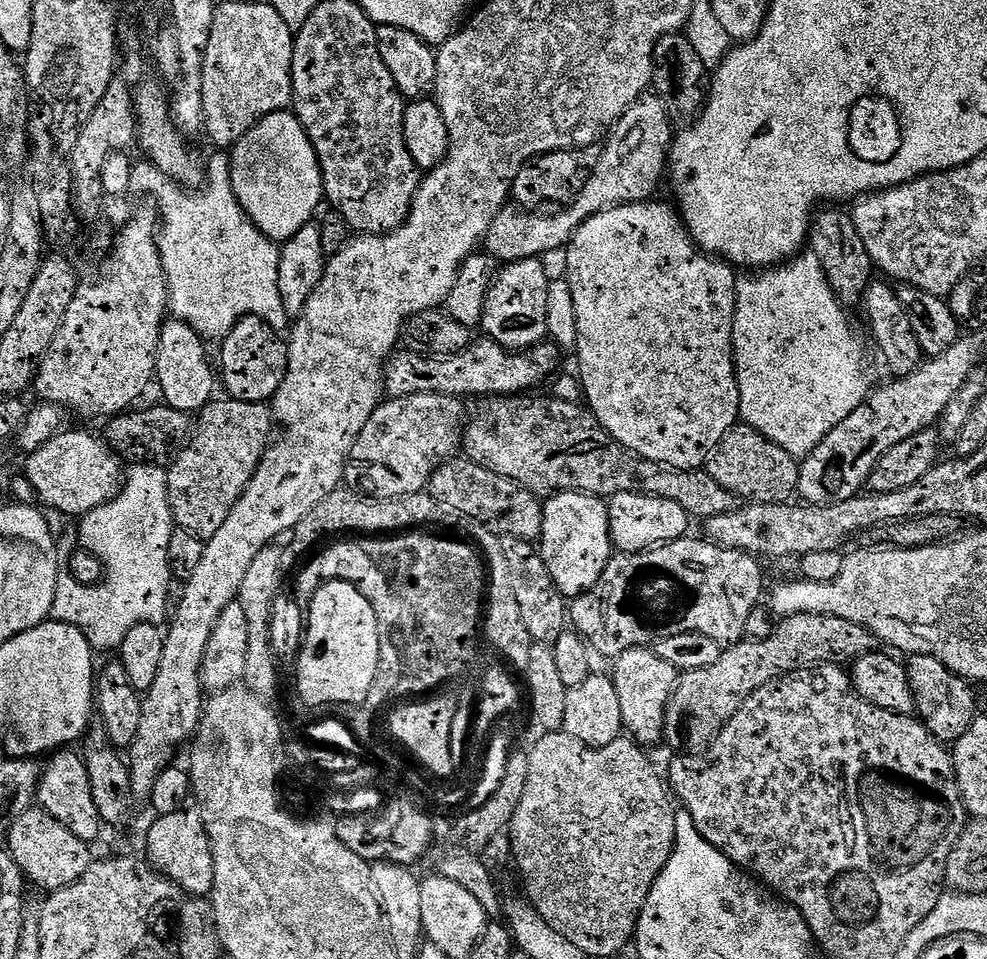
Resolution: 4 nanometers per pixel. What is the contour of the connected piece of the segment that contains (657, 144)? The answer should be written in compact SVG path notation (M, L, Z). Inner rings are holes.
M645 94L639 100L635 100L626 110L626 114L622 114L622 118L618 118L607 133L600 149L598 166L594 166L594 170L588 176L586 186L582 186L576 199L571 204L553 211L556 212L553 216L536 216L540 214L532 210L517 211L516 221L512 224L512 248L495 249L494 255L497 261L511 262L513 260L535 260L547 257L547 252L552 252L555 248L563 249L575 232L580 229L581 224L586 223L594 214L607 208L614 208L618 204L642 204L651 201L655 197L652 195L659 190L660 183L663 180L665 183L666 180L668 154L672 150L674 139L672 124L674 125L673 117L659 96Z

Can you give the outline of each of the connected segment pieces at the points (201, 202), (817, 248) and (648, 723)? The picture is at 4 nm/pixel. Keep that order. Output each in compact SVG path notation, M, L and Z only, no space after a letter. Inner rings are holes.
M220 150L215 154L217 156L206 164L206 183L199 190L185 190L170 177L162 175L147 158L141 159L141 164L140 161L133 163L130 170L128 192L140 196L136 198L147 198L155 204L158 213L158 243L164 276L168 280L171 315L183 320L204 338L227 336L228 331L244 316L257 316L265 320L277 334L283 333L283 328L285 331L289 327L290 317L282 306L278 290L280 248L261 234L242 210L232 189L229 153Z
M825 207L820 210L825 212L817 211L811 217L810 251L816 255L818 262L822 262L822 270L840 303L845 306L859 305L873 279L874 265L862 238L856 233L851 215L847 211L839 212L836 208L839 207Z
M651 647L631 648L615 657L616 669L610 672L622 706L624 732L641 746L660 744L664 735L664 715L672 691L676 688L678 670L670 666Z

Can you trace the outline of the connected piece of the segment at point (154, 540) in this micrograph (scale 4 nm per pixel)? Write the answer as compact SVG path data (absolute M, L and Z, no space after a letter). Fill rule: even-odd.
M159 464L131 465L123 477L120 493L110 502L87 512L79 524L79 547L100 560L103 572L112 572L112 592L108 592L108 596L112 596L112 600L108 600L108 604L112 604L112 616L108 616L108 608L104 608L104 592L80 592L80 604L84 604L84 608L80 608L80 616L88 616L88 624L92 624L92 638L89 641L93 649L119 649L126 634L130 634L130 630L139 624L163 625L164 611L170 608L168 586L174 580L172 568L168 565L174 521L168 505L167 471Z

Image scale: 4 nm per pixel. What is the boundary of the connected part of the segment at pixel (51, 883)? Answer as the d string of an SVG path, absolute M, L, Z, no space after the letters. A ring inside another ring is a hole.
M39 806L28 808L26 814L22 814L18 822L14 822L7 834L6 843L8 855L25 877L31 883L33 880L40 888L48 888L49 893L78 882L94 863L92 852L88 849L91 847L84 840L70 834L70 830L66 830L49 812Z

